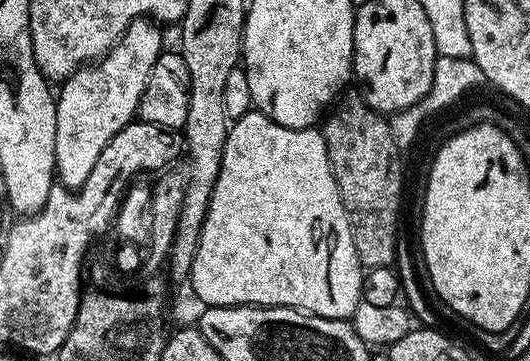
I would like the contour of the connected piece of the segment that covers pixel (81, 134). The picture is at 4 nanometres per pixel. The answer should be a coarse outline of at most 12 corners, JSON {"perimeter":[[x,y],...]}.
{"perimeter":[[132,20],[56,97],[60,187],[134,123],[161,32]]}

